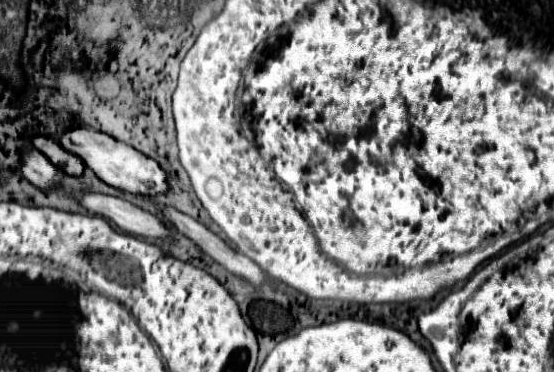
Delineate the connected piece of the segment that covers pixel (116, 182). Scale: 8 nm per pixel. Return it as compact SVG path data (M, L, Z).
M92 128L64 130L58 136L58 144L64 150L68 150L70 154L78 156L82 160L82 164L86 168L90 168L100 180L104 180L106 184L110 184L118 190L142 194L142 196L154 196L158 192L166 192L166 174L162 174L162 168L158 166L158 162L142 156L132 146L126 146L124 142L114 140L112 136L108 136L104 132L98 132Z

